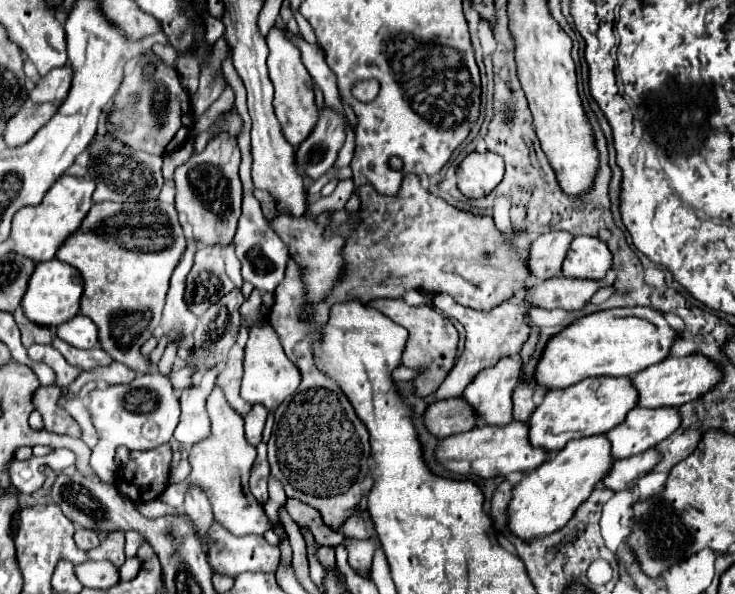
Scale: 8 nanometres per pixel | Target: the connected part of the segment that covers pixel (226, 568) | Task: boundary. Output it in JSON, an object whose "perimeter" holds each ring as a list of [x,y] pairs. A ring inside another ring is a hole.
{"perimeter":[[[212,523],[208,543],[208,563],[214,571],[236,577],[244,571],[276,571],[280,549],[260,535],[234,537],[222,525]]]}

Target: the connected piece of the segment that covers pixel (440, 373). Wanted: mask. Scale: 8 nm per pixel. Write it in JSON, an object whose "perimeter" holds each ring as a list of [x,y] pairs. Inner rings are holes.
{"perimeter":[[[380,299],[380,301],[374,301],[372,307],[376,307],[380,313],[384,313],[394,323],[398,323],[402,327],[408,327],[410,337],[408,337],[408,345],[404,349],[402,363],[406,367],[424,367],[424,373],[420,373],[414,379],[414,387],[416,387],[416,393],[420,397],[426,397],[426,395],[434,393],[440,387],[440,383],[444,381],[444,377],[448,375],[448,371],[452,369],[454,359],[456,359],[458,331],[454,329],[454,325],[446,317],[438,315],[436,309],[432,309],[428,305],[410,307],[402,299]]]}

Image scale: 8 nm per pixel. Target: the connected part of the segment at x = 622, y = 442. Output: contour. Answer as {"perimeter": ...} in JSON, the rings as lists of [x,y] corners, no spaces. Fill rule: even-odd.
{"perimeter":[[[634,407],[622,425],[606,433],[612,443],[612,457],[626,459],[644,453],[650,447],[656,447],[666,437],[670,437],[670,433],[674,433],[680,423],[682,419],[678,417],[676,407]]]}

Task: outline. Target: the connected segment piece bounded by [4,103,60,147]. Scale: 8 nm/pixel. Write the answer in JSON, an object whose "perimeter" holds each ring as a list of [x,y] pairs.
{"perimeter":[[[42,103],[42,105],[20,109],[4,129],[4,139],[8,147],[20,147],[28,143],[34,137],[34,133],[38,133],[38,129],[46,125],[50,117],[54,117],[54,111],[58,111],[58,107],[60,105]]]}

